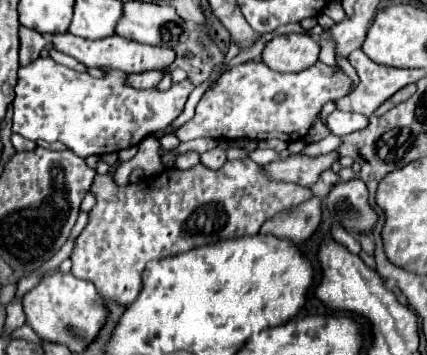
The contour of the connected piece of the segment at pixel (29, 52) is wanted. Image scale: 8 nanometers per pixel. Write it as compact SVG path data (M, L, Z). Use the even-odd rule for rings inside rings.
M20 25L20 29L18 29L18 37L20 37L20 63L22 65L28 65L34 57L40 55L42 47L50 45L48 37L44 37L24 25Z

